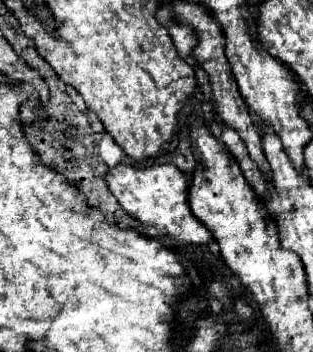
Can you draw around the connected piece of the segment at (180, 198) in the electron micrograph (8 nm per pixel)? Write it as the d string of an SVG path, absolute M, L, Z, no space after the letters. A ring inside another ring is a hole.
M117 164L107 170L107 186L111 194L117 198L121 208L137 218L139 222L155 226L163 236L171 236L181 242L189 242L195 246L209 244L209 230L195 220L187 200L187 178L175 164L153 164L153 166L139 166L139 164Z

